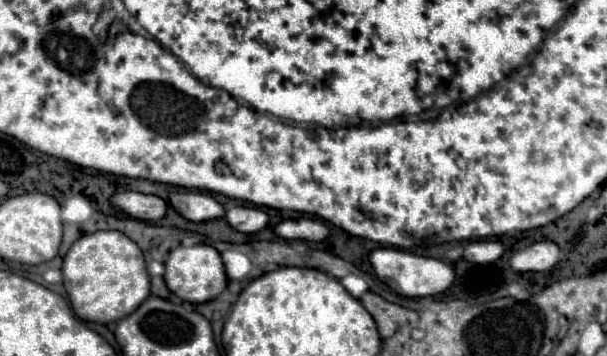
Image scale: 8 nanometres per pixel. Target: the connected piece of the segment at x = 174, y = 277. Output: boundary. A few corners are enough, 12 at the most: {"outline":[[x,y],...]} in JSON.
{"outline":[[212,245],[178,247],[164,281],[184,301],[206,303],[228,285]]}

